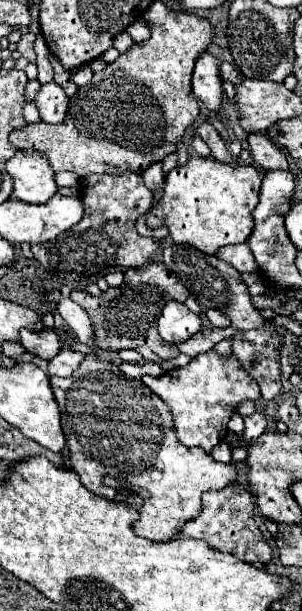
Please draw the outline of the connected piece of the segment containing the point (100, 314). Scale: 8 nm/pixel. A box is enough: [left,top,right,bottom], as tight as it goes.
[70,262,188,360]

